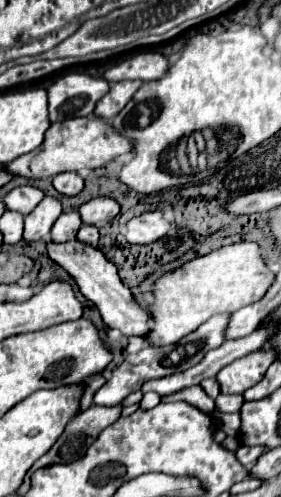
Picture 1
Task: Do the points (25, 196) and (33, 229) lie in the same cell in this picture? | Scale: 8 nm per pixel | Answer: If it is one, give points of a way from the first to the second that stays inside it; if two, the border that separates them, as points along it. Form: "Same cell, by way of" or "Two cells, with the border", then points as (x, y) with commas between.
Two cells, with the border (24, 216), (29, 215), (38, 206), (38, 203), (40, 203), (40, 201), (44, 199), (45, 196)

